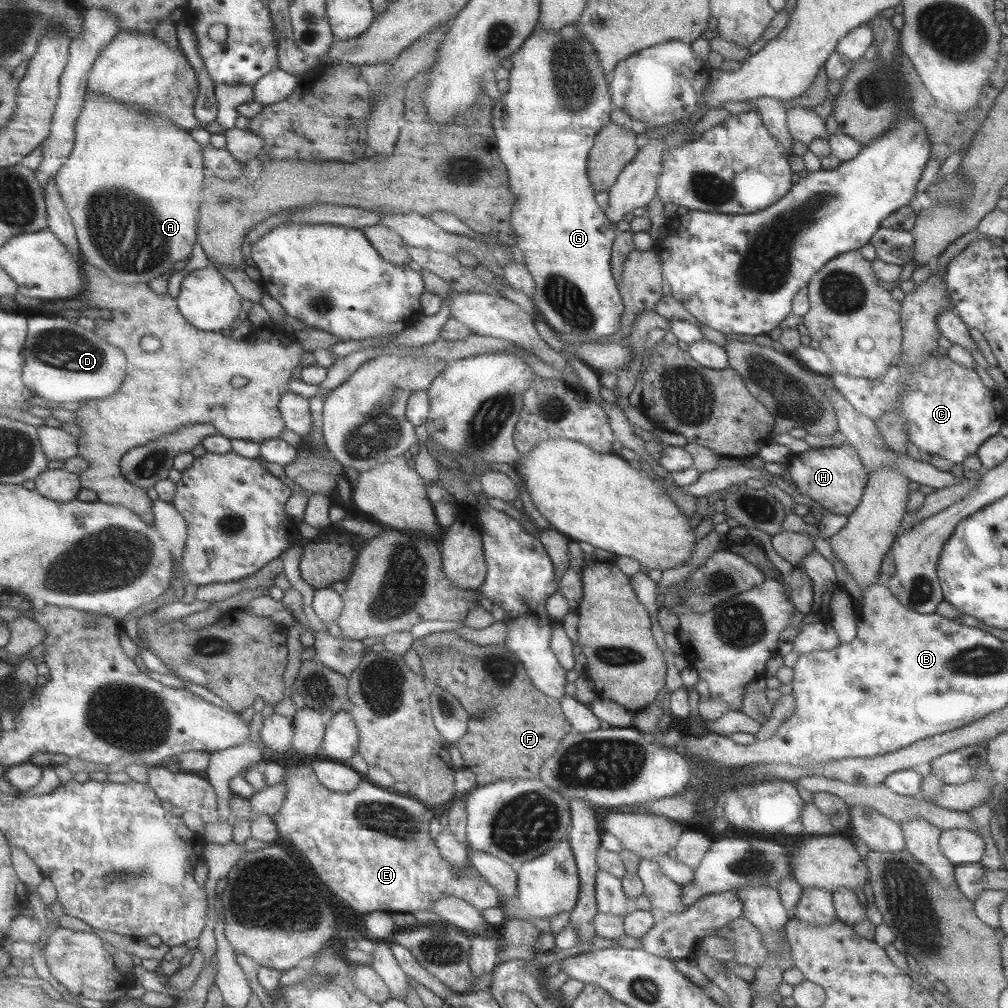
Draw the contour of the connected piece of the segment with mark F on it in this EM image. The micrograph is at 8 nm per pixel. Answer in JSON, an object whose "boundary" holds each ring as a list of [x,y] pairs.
{"boundary":[[[440,631],[430,633],[414,642],[414,646],[424,662],[425,678],[433,686],[451,692],[469,714],[468,731],[457,747],[463,754],[466,766],[478,776],[478,784],[491,784],[501,779],[539,779],[543,763],[561,747],[562,741],[574,731],[571,722],[562,710],[561,701],[551,699],[539,691],[530,678],[526,664],[505,644],[473,644],[463,640],[457,632]]]}

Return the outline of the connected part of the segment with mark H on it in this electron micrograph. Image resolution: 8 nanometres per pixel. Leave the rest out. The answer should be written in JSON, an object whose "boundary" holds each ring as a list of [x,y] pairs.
{"boundary":[[[849,443],[793,454],[786,464],[787,480],[797,493],[809,496],[829,513],[849,514],[859,502],[868,476],[857,451]]]}

